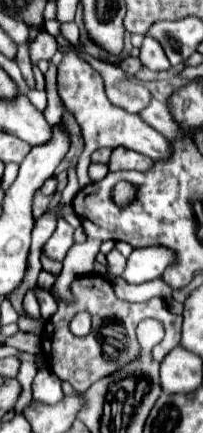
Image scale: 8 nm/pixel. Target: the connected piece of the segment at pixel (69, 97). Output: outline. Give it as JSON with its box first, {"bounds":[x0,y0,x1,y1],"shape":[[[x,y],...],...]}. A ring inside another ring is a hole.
{"bounds":[58,53,170,187],"shape":[[[64,53],[64,59],[58,67],[58,95],[64,103],[64,107],[74,115],[76,123],[80,125],[84,150],[76,165],[77,177],[80,177],[80,185],[84,187],[91,180],[88,176],[88,167],[91,163],[91,154],[102,147],[124,147],[138,151],[142,155],[148,155],[154,161],[170,157],[170,143],[164,135],[160,135],[156,129],[152,129],[148,123],[140,119],[140,115],[128,113],[116,105],[112,105],[104,93],[104,81],[96,69],[92,69],[86,61],[82,61],[76,53]],[[81,177],[85,177],[84,180]]]}

